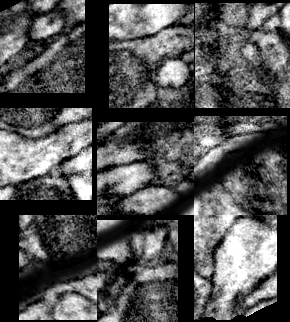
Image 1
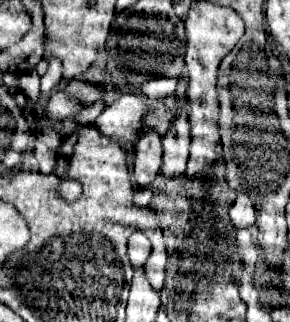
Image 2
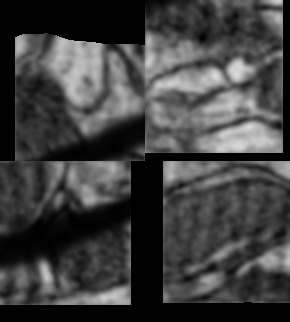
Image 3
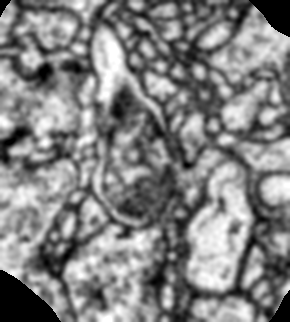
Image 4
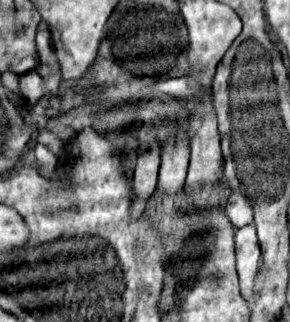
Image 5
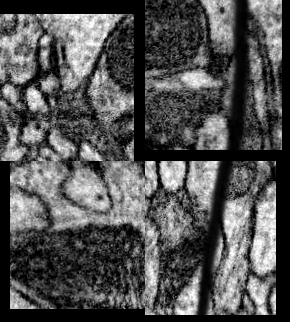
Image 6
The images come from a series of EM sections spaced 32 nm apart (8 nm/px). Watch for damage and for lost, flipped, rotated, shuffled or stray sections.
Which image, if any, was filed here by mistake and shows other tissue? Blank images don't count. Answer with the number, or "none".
4

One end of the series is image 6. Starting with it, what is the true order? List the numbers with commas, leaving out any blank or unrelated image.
6, 5, 3, 2, 1

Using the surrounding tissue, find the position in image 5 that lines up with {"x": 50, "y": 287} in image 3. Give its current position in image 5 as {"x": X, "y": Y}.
{"x": 177, "y": 85}

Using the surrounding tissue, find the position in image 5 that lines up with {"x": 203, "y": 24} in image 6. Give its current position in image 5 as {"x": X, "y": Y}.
{"x": 184, "y": 32}

